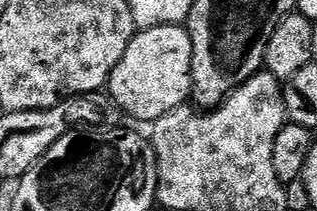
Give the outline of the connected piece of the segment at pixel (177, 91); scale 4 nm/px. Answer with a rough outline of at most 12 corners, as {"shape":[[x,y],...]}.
{"shape":[[184,25],[138,29],[107,93],[156,124],[193,92]]}

